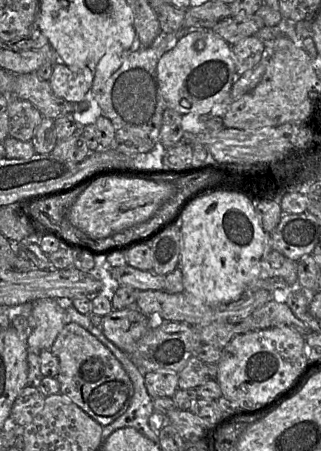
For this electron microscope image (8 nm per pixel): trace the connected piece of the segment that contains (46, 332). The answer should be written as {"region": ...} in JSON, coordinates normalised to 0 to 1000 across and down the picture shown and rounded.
{"region":[[[131,663],[103,672],[87,705],[90,741],[81,747],[87,854],[121,860],[137,836],[125,818],[121,785],[159,774],[178,743],[202,723],[202,705],[202,685],[174,663]]]}

